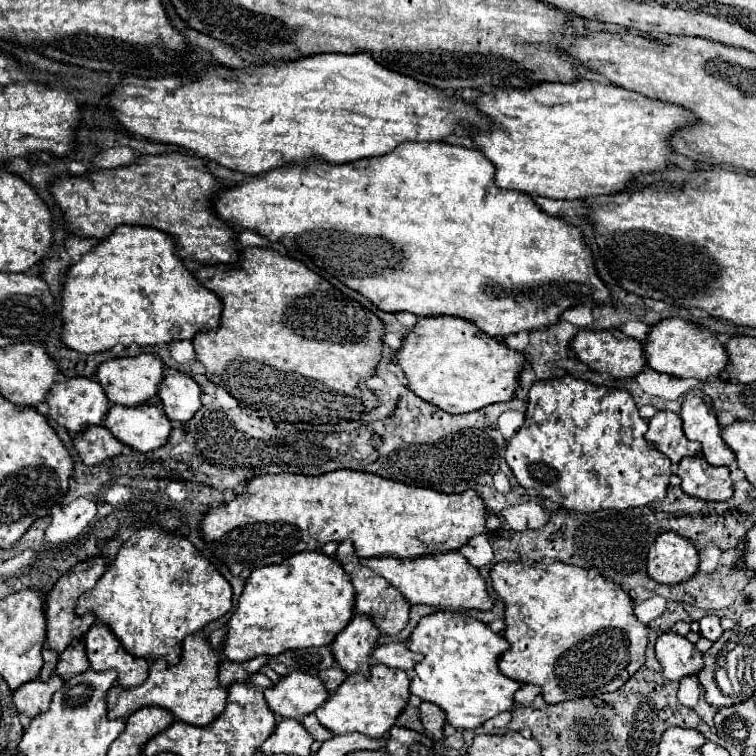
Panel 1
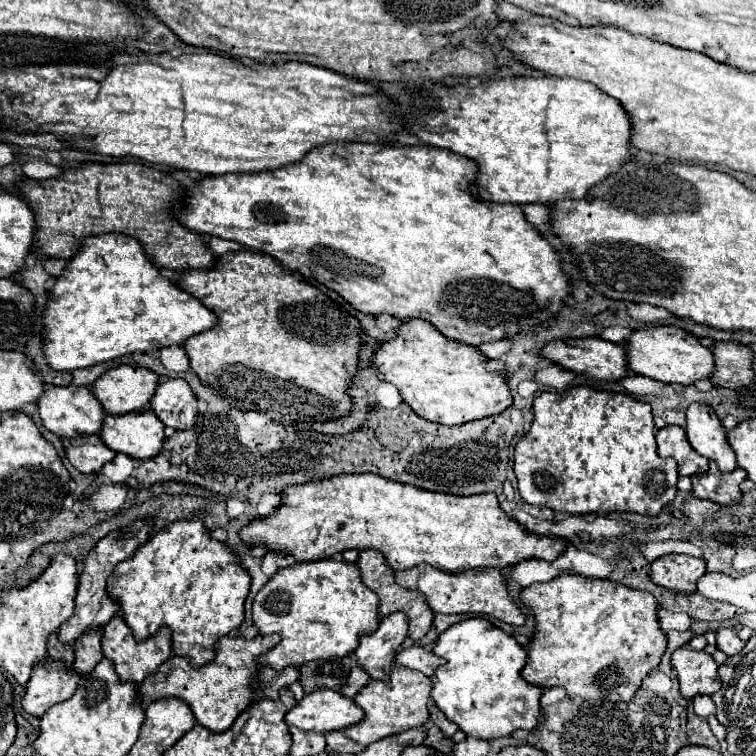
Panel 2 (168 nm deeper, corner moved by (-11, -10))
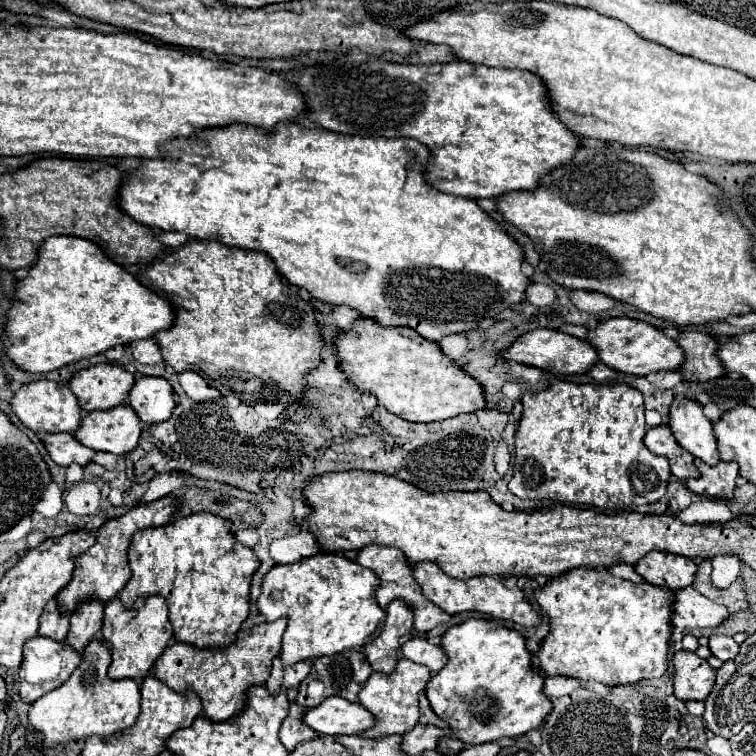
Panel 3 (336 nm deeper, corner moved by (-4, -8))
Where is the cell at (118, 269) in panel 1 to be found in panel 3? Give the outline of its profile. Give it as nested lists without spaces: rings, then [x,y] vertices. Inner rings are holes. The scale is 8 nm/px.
[[[56,236],[48,238],[48,242],[40,248],[40,260],[16,286],[14,306],[8,312],[4,346],[8,358],[14,360],[22,370],[44,374],[66,364],[92,358],[118,344],[128,346],[136,340],[154,338],[158,332],[172,328],[174,320],[176,312],[170,300],[142,286],[136,276],[112,262],[96,242],[72,236]]]

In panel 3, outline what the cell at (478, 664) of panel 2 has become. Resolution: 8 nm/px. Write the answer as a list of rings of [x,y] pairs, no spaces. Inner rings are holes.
[[[468,618],[448,628],[440,646],[448,662],[430,678],[426,696],[432,710],[448,722],[458,740],[484,744],[540,728],[552,704],[542,694],[544,676],[532,668],[530,652],[516,630],[508,630],[496,620]]]

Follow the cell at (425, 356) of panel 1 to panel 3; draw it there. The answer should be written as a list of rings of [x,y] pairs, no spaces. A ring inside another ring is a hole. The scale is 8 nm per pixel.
[[[362,318],[354,324],[350,332],[342,332],[340,336],[336,336],[336,356],[340,360],[340,368],[346,372],[350,382],[354,382],[362,392],[376,394],[380,406],[408,422],[438,422],[462,412],[476,412],[486,408],[484,386],[470,374],[466,374],[460,366],[456,366],[436,342],[422,338],[416,330],[410,330],[408,326],[386,328],[372,318]]]

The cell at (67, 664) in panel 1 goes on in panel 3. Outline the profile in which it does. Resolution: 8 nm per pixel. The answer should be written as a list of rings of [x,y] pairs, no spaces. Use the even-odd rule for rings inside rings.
[[[88,602],[88,606],[80,606],[76,614],[70,618],[70,632],[66,636],[66,642],[76,650],[84,652],[88,642],[92,642],[102,626],[102,612],[104,606],[100,602]]]

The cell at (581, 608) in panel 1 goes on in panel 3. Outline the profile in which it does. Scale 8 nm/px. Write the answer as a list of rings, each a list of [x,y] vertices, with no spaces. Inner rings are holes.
[[[574,568],[574,570],[568,570],[560,576],[556,576],[556,578],[550,578],[546,582],[546,586],[536,590],[534,598],[550,618],[550,632],[542,640],[542,646],[534,656],[536,662],[538,662],[538,670],[542,668],[546,676],[568,676],[568,678],[576,678],[576,680],[582,680],[582,682],[602,682],[602,684],[608,684],[608,686],[618,686],[618,684],[634,684],[634,682],[640,682],[644,678],[660,678],[666,672],[666,654],[668,654],[668,642],[670,642],[668,618],[672,616],[670,602],[674,600],[674,596],[666,588],[658,588],[658,586],[648,584],[648,582],[632,584],[628,580],[618,580],[606,568],[598,568],[598,570],[596,568]]]

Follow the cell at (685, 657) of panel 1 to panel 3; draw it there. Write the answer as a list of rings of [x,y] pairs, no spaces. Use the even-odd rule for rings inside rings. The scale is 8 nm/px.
[[[680,650],[672,658],[674,664],[674,694],[676,698],[688,700],[706,700],[714,682],[716,670],[700,658],[696,652]]]

